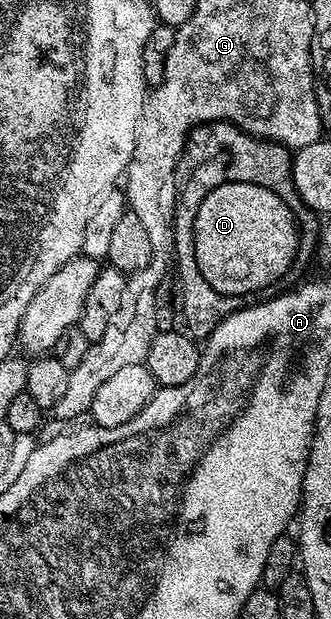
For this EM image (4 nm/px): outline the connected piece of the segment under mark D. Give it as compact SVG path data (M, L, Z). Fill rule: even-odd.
M220 183L214 193L206 199L201 214L198 214L198 258L201 258L201 268L205 271L205 277L219 290L249 290L272 281L288 266L289 259L296 258L297 242L298 225L294 212L283 199L275 196L275 192L259 188L259 184Z

